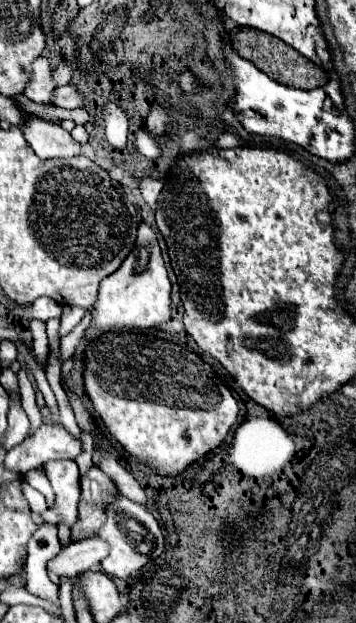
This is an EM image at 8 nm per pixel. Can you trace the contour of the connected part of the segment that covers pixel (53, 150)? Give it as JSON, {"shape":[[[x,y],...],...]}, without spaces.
{"shape":[[[29,116],[23,124],[23,136],[35,154],[43,160],[47,158],[75,158],[81,156],[81,146],[71,138],[67,130],[57,122],[49,122],[37,116]]]}

